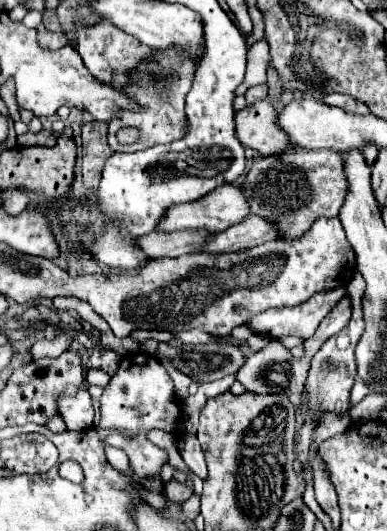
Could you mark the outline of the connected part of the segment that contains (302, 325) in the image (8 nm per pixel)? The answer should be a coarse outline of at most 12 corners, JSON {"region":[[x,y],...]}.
{"region":[[346,289],[316,293],[294,309],[268,309],[246,325],[266,339],[308,339]]}

